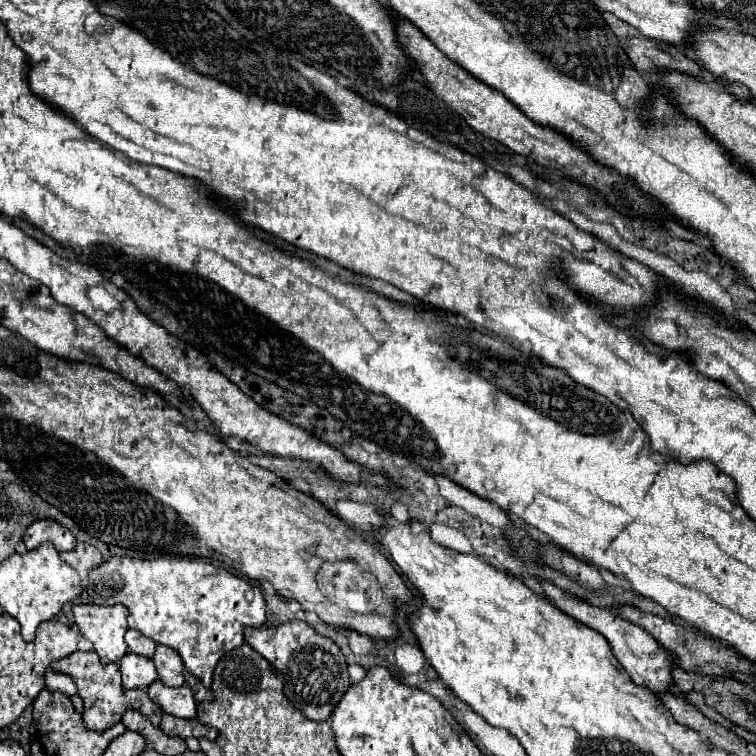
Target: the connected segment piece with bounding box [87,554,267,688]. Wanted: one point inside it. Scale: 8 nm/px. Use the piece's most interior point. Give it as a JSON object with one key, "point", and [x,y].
{"point":[200,610]}

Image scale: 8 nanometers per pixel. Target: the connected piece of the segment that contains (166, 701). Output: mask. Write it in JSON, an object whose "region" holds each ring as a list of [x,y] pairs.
{"region":[[[155,680],[153,684],[147,686],[147,694],[151,696],[151,700],[155,704],[159,704],[163,708],[163,712],[177,716],[177,718],[195,718],[195,700],[191,694],[191,688],[187,684],[179,686],[179,688],[169,688],[165,684],[161,684],[161,680]]]}

